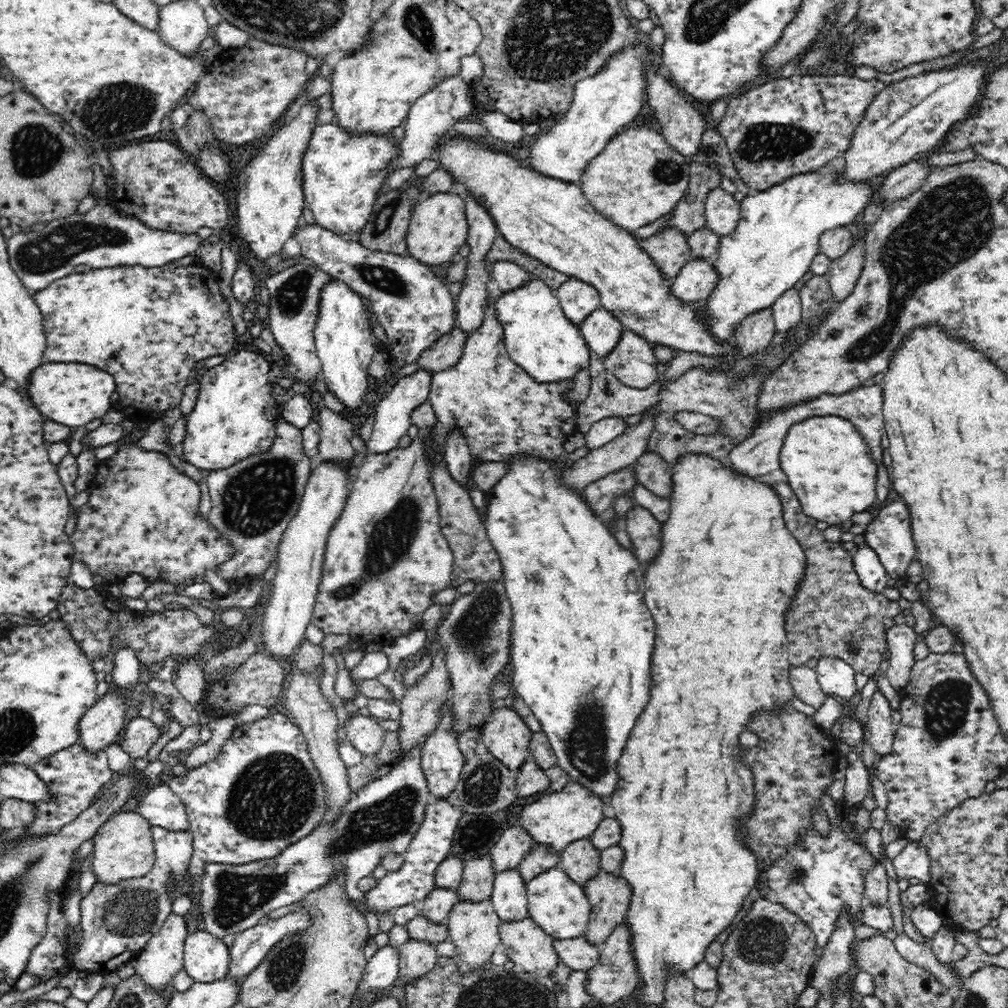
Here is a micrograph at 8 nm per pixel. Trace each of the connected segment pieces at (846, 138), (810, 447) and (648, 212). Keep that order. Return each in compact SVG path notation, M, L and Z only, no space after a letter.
M798 73L789 76L788 78L766 79L765 82L752 86L744 90L742 94L733 98L722 117L722 121L716 127L721 137L726 143L726 148L729 149L729 155L735 165L736 172L740 175L741 180L754 192L762 191L776 184L780 184L784 177L788 177L792 173L812 172L814 169L821 168L825 162L836 159L842 152L846 152L851 145L851 140L856 134L859 124L866 119L867 108L878 98L878 94L882 94L886 90L886 86L882 81L862 80L854 76L848 75L799 75Z
M828 415L796 421L783 444L779 454L781 469L786 472L788 484L796 492L806 516L838 525L876 502L878 468L868 444L849 420Z
M630 126L612 138L577 180L590 204L610 222L631 233L673 212L690 188L691 165L648 126Z

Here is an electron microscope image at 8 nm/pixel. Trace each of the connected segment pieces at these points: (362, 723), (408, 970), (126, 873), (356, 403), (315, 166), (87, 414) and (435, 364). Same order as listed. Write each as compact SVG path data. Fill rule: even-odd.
M351 714L345 729L348 744L354 746L363 756L378 753L384 745L386 731L380 725L380 721L372 716Z
M408 938L406 944L400 946L399 975L408 983L410 979L428 973L437 962L436 949L429 942Z
M122 811L104 822L93 836L92 870L96 881L102 885L118 885L124 880L144 876L155 863L155 848L151 835L151 824L142 813Z
M330 275L325 284L321 286L318 298L316 326L314 326L313 333L317 355L323 365L321 378L325 382L327 390L344 404L344 414L356 416L358 408L364 404L364 394L368 394L368 366L377 352L374 347L376 338L372 335L361 296L346 281Z
M336 123L316 126L312 140L303 160L303 190L306 206L313 212L316 224L339 234L340 232L360 232L366 226L368 217L372 214L380 190L390 178L390 170L395 161L403 156L403 150L398 152L398 146L392 144L386 136L372 136L349 132Z
M42 363L37 365L25 380L27 380L25 392L27 392L29 401L33 404L33 407L36 407L36 410L44 415L44 418L65 424L72 428L72 430L76 430L79 426L87 427L91 420L99 422L102 416L108 412L111 394L116 391L116 381L114 381L112 375L96 367L80 363Z
M454 327L448 334L438 338L418 358L418 368L423 368L433 375L442 369L448 369L462 356L466 339L469 337L460 327Z

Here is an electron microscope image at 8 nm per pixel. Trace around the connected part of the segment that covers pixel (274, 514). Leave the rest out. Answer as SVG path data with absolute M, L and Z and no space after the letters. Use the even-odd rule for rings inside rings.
M280 420L276 422L276 437L273 438L271 445L265 451L260 453L253 453L252 456L245 457L244 460L237 461L236 464L229 465L228 468L222 470L210 470L208 474L208 488L210 488L210 500L212 500L212 512L205 517L205 524L217 532L231 548L231 555L219 565L216 565L216 573L218 576L224 578L258 578L262 576L270 576L276 567L276 560L280 541L283 539L283 532L287 530L288 523L294 518L298 512L309 476L310 470L310 457L303 450L303 436L300 428L296 428L290 421Z

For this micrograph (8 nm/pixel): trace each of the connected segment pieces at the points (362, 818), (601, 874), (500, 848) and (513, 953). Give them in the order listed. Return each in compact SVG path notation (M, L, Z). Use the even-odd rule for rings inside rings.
M414 742L405 750L400 760L392 767L387 775L364 786L362 790L353 792L346 807L343 808L342 818L336 824L328 824L316 829L313 833L291 844L284 852L264 860L248 861L244 864L224 864L220 861L206 861L201 872L201 882L197 887L196 906L201 908L203 926L215 936L224 937L237 934L246 928L252 928L264 920L267 913L273 913L282 906L290 906L300 901L311 890L324 886L338 869L344 869L347 874L347 896L351 900L364 900L365 892L358 889L362 878L371 876L374 868L381 864L381 857L394 852L402 855L425 816L425 808L431 798L426 788L426 779L421 767L421 752L424 744Z
M598 869L584 884L585 895L592 907L585 932L590 944L601 946L618 924L626 920L632 889L623 877Z
M521 824L507 828L492 847L491 863L495 874L517 868L519 862L522 862L526 854L531 852L531 848L535 844L535 840L526 832L525 828L521 827Z
M530 916L516 922L501 922L499 937L507 958L519 969L535 976L550 976L560 961L554 938Z

